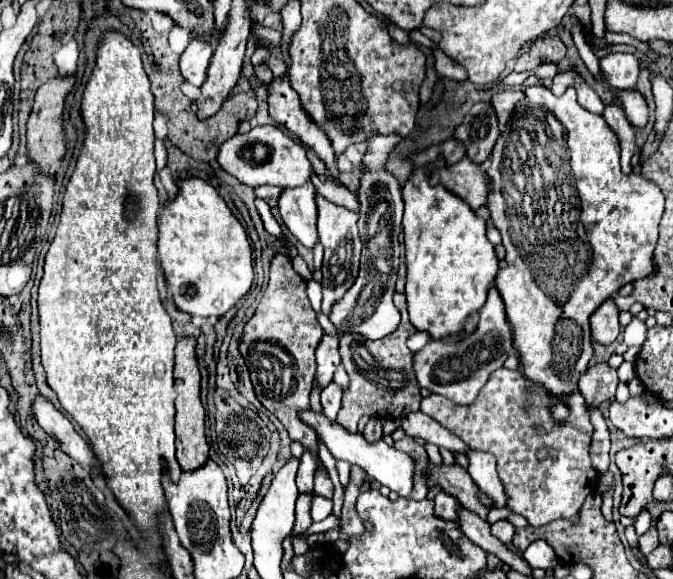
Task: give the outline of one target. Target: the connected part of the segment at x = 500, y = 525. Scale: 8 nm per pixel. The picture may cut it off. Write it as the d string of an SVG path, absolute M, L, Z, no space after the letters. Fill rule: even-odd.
M498 520L492 524L492 534L504 542L504 544L510 544L512 542L512 536L514 536L514 526L508 522L508 520Z

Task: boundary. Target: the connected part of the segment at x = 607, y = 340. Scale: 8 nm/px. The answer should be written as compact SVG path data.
M606 300L590 318L592 324L592 340L602 344L602 346L610 346L618 332L620 332L620 324L618 324L618 308L614 304L614 300Z

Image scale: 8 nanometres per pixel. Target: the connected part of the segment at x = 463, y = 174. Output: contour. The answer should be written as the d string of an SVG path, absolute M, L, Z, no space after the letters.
M462 158L462 162L434 172L432 182L444 184L456 196L466 200L472 210L486 206L490 186L492 186L492 182L490 182L488 174L482 170L482 166L472 162L470 158Z

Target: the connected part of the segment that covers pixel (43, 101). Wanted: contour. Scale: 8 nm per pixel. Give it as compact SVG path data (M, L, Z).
M66 74L66 76L56 76L50 78L48 82L44 82L34 98L34 108L32 114L28 118L26 124L26 140L28 140L28 152L32 162L36 162L40 166L40 170L44 172L56 172L60 168L60 160L66 154L66 130L62 124L62 114L64 114L64 102L66 96L70 94L74 86L74 74Z

